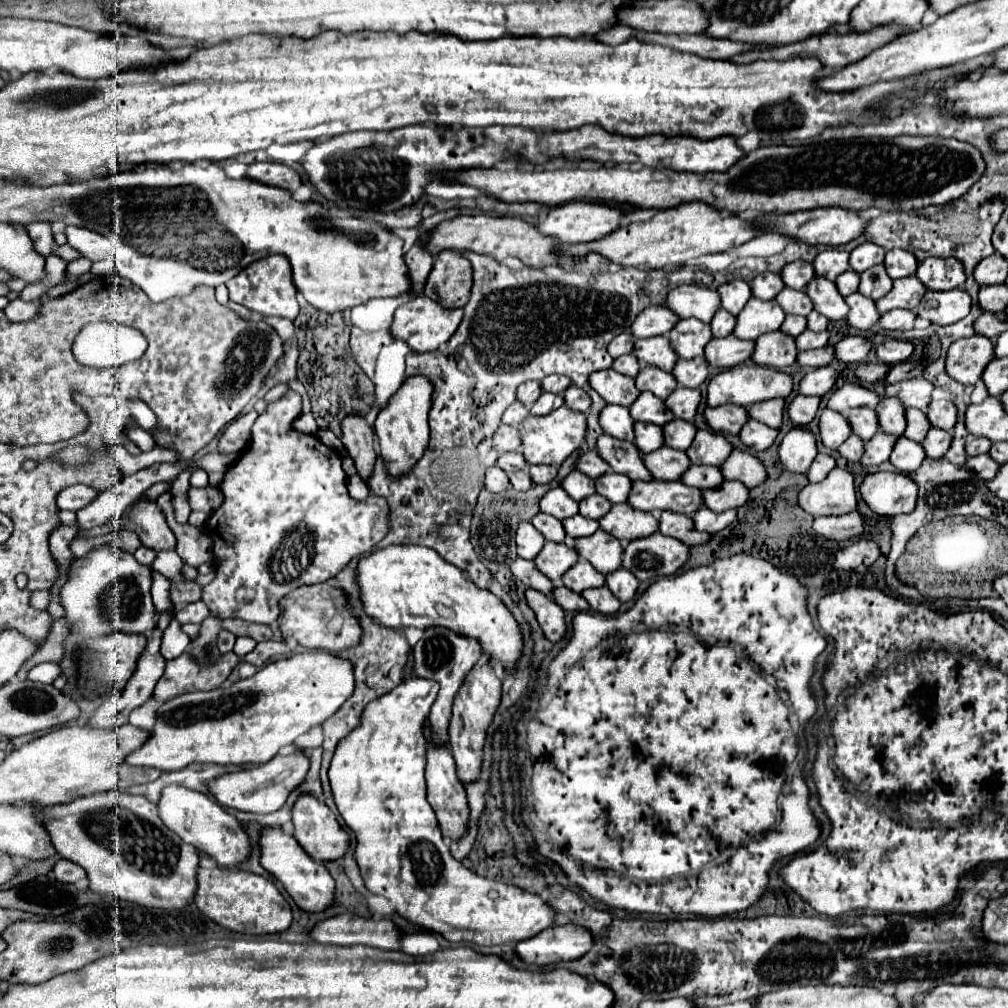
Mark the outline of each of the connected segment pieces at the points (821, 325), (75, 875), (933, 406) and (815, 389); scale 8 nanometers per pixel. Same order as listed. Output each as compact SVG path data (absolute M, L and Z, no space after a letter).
M810 312L806 320L808 320L808 330L812 330L812 332L824 332L828 326L828 318L818 312Z
M60 858L60 860L56 862L54 874L56 874L56 878L58 878L60 882L66 882L66 884L76 884L78 880L86 878L84 870L82 870L78 864L74 864L74 862L70 862L70 860L64 860L64 858Z
M932 400L926 410L928 422L940 430L952 430L956 424L956 406L948 400Z
M830 366L816 368L816 370L808 372L800 380L798 394L804 394L804 396L824 396L828 390L832 390L836 378L838 378L838 372L834 368L830 368Z

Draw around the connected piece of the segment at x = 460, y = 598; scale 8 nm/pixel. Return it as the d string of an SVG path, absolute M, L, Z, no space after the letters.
M390 546L364 556L356 566L356 584L360 588L360 598L364 612L380 626L386 628L428 628L428 626L444 626L462 636L476 638L482 648L490 654L490 658L498 658L506 670L514 670L516 660L522 652L522 634L514 616L506 610L506 606L488 590L480 590L472 580L468 582L454 564L446 562L438 556L436 550L424 546Z

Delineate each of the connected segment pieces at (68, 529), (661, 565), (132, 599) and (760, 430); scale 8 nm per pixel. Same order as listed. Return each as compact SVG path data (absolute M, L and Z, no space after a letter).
M60 524L49 537L49 548L58 564L58 568L68 568L74 556L70 554L70 540L76 536L76 528L70 524Z
M654 532L624 546L622 568L630 570L640 582L656 580L656 576L676 574L688 556L686 544Z
M102 546L92 550L90 554L72 562L68 572L68 582L62 588L62 606L66 610L66 618L70 620L70 630L82 636L102 636L116 630L124 630L128 634L144 634L156 626L156 610L150 598L150 568L136 562L134 554L118 548L118 546Z
M748 420L748 422L742 426L738 438L740 438L742 444L746 444L748 448L752 448L752 450L758 452L758 450L770 448L770 446L774 444L774 440L776 440L776 434L778 434L778 432L776 432L774 428L764 426L762 422Z

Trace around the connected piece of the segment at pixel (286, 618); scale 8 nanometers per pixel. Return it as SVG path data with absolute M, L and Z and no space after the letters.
M330 582L300 586L292 590L288 596L282 598L280 610L282 612L280 612L278 624L280 624L282 636L294 638L304 648L324 648L328 652L340 652L344 648L356 646L362 634L358 620L350 612L346 596Z

